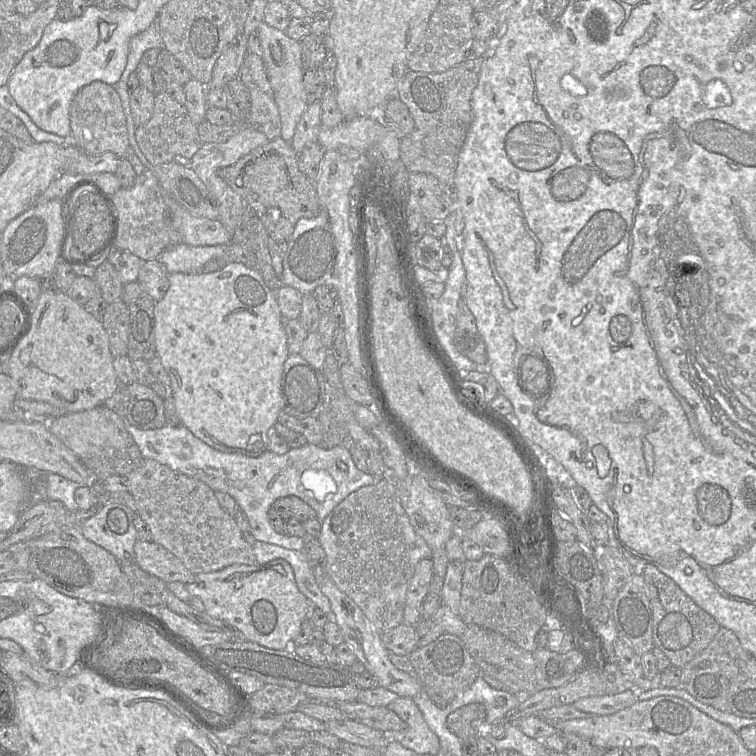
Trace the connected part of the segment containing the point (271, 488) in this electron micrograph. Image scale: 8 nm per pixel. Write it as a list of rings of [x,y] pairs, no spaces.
[[[126,421],[126,429],[139,447],[144,458],[153,459],[177,472],[200,480],[213,491],[222,491],[232,496],[237,502],[239,509],[247,516],[251,527],[251,534],[256,541],[279,545],[291,550],[303,551],[305,539],[314,537],[306,536],[305,538],[300,538],[277,533],[268,518],[268,511],[275,500],[287,496],[297,496],[315,510],[316,518],[322,522],[332,509],[350,493],[362,486],[376,482],[376,479],[369,472],[362,472],[356,467],[346,445],[337,445],[333,448],[325,449],[320,445],[307,443],[299,448],[291,448],[282,455],[266,450],[260,456],[250,458],[240,454],[220,452],[197,438],[184,425],[165,425],[156,429],[143,430]]]

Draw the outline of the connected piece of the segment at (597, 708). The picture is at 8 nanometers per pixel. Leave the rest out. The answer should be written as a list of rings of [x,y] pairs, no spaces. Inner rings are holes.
[[[631,689],[618,694],[581,698],[572,705],[588,714],[610,715],[633,705],[637,701],[639,701],[638,691]]]

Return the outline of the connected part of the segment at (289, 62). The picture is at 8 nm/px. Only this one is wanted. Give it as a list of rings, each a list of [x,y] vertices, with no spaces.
[[[264,21],[259,24],[258,30],[263,49],[262,59],[280,114],[281,138],[291,143],[296,127],[308,106],[303,85],[304,65],[301,44],[300,41],[290,38],[285,31],[278,30]]]

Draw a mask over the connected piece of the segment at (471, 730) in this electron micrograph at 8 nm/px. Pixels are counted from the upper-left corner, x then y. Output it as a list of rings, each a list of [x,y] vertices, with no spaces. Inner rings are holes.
[[[470,703],[450,713],[446,724],[457,737],[465,740],[478,737],[478,727],[486,718],[486,708],[481,703]]]

